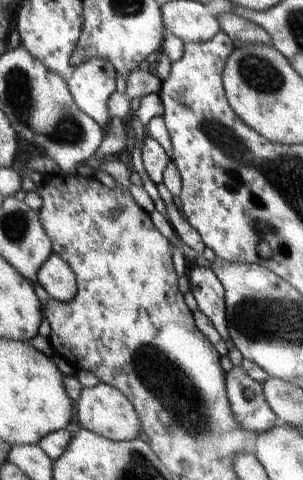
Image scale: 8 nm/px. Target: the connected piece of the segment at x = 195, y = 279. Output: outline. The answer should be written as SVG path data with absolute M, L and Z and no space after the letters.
M195 267L189 274L190 291L197 301L198 309L209 318L221 338L232 351L236 346L228 331L224 288L217 275L210 269Z

